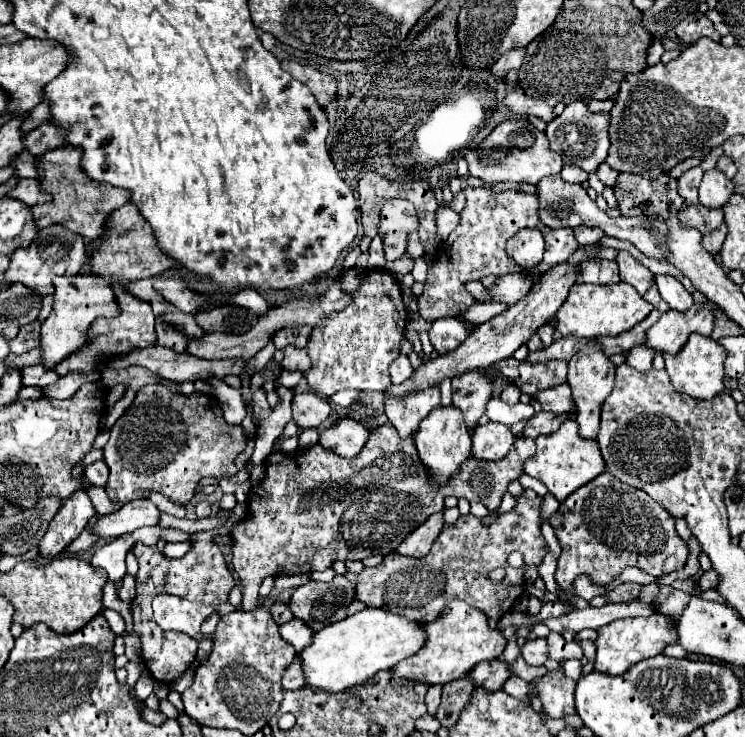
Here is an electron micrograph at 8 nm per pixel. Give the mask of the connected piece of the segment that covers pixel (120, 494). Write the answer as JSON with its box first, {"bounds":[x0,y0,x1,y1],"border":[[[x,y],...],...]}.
{"bounds":[103,386,247,506],"border":[[[145,386],[113,424],[111,438],[103,448],[109,466],[105,490],[109,498],[117,498],[119,502],[145,498],[145,494],[155,490],[185,506],[193,498],[193,490],[201,478],[235,476],[237,468],[233,460],[245,446],[247,436],[241,424],[201,426],[201,398],[187,398],[181,406],[179,394],[161,386]]]}

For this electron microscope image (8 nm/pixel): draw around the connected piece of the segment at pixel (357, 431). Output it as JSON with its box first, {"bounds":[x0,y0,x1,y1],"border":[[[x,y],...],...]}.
{"bounds":[319,414,369,458],"border":[[[347,414],[335,424],[321,428],[319,444],[343,458],[353,458],[361,452],[361,446],[367,442],[367,436],[369,430]]]}

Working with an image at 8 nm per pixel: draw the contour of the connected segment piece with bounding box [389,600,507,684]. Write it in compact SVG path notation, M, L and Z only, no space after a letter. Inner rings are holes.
M453 600L449 606L445 606L443 614L435 622L423 622L423 632L427 634L427 642L423 650L417 650L411 658L405 658L403 662L397 662L389 672L395 674L395 678L407 678L407 680L419 680L425 684L447 684L451 680L461 678L467 674L475 664L483 660L495 660L501 656L505 648L505 638L501 636L501 630L493 630L487 624L487 616L469 606L463 600Z

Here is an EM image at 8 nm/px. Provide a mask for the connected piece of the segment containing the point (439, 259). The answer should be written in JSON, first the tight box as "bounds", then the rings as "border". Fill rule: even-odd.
{"bounds":[417,186,579,332],"border":[[[467,186],[463,192],[467,196],[467,204],[461,212],[461,222],[449,234],[441,250],[435,252],[435,260],[427,272],[425,290],[417,302],[423,320],[451,316],[461,320],[463,326],[467,326],[467,330],[471,332],[475,328],[475,322],[461,318],[461,314],[475,304],[475,298],[467,292],[465,284],[471,280],[481,280],[489,274],[503,276],[507,272],[521,272],[521,268],[505,254],[505,242],[509,236],[513,236],[521,228],[535,228],[545,236],[545,256],[539,266],[531,268],[535,272],[547,272],[551,266],[565,262],[577,250],[579,244],[571,228],[551,230],[549,226],[543,226],[543,222],[539,222],[539,198],[535,194],[517,190],[505,190],[501,194],[495,194],[487,186],[481,188]]]}

